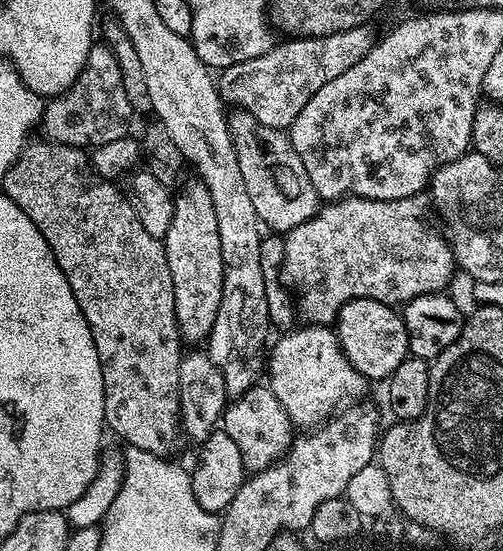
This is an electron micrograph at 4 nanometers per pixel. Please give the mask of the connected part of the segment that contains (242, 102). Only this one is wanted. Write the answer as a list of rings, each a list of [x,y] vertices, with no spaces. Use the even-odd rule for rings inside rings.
[[[364,26],[328,36],[284,39],[284,44],[283,41],[276,43],[265,54],[249,58],[249,62],[222,69],[217,80],[219,95],[228,105],[235,104],[231,106],[249,113],[258,124],[280,130],[290,129],[297,114],[305,110],[305,102],[309,102],[325,82],[333,82],[333,78],[357,66],[357,62],[369,54],[377,43],[373,29]]]

